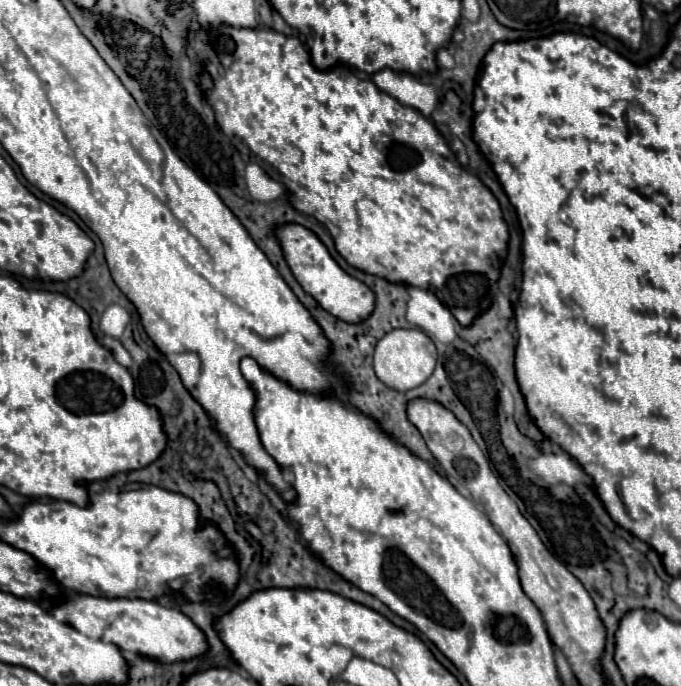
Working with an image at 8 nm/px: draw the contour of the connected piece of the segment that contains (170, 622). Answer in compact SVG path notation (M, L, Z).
M75 595L65 599L67 601L63 605L51 609L51 615L57 621L65 621L89 637L119 645L123 651L143 655L161 663L179 663L205 655L209 649L205 633L201 633L201 629L197 629L197 625L187 615L163 607L157 601L105 599L91 595Z

